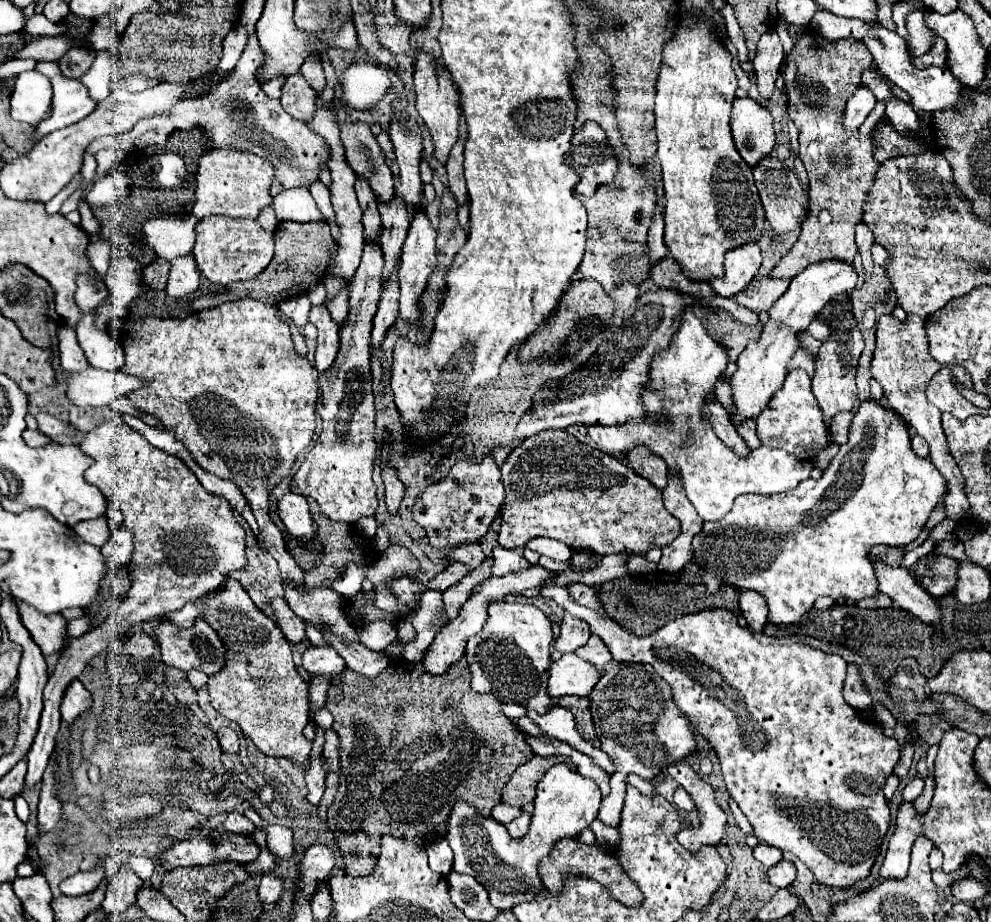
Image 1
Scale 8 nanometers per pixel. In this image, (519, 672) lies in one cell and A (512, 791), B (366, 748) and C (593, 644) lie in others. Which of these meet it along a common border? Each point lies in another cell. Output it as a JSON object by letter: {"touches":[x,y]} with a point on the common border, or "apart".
{"A":"apart","B":{"touches":[471,684]},"C":"apart"}

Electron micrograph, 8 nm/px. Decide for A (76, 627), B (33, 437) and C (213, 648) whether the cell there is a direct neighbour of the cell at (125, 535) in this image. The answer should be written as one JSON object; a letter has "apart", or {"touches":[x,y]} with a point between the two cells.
{"A":"apart","B":"apart","C":"apart"}

